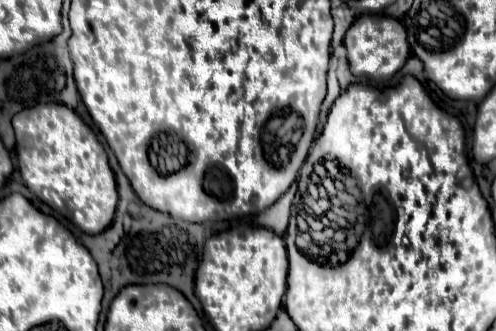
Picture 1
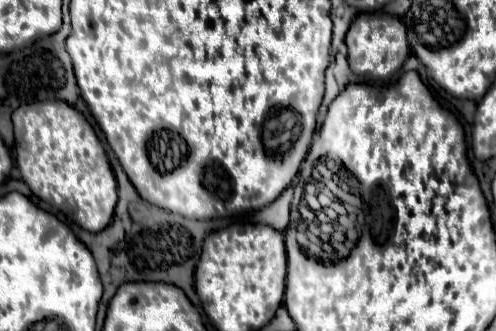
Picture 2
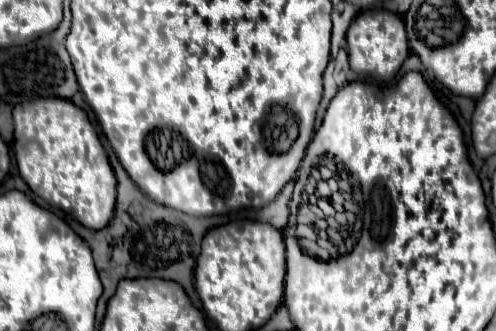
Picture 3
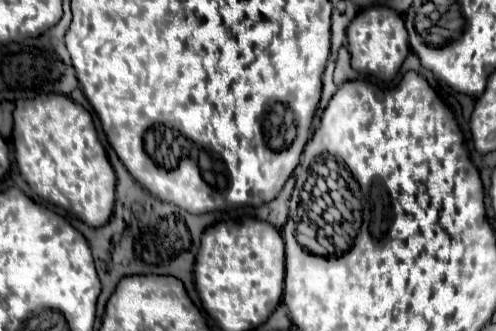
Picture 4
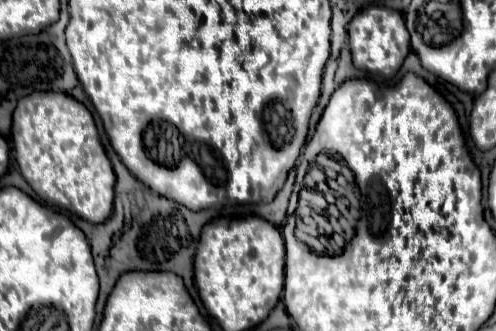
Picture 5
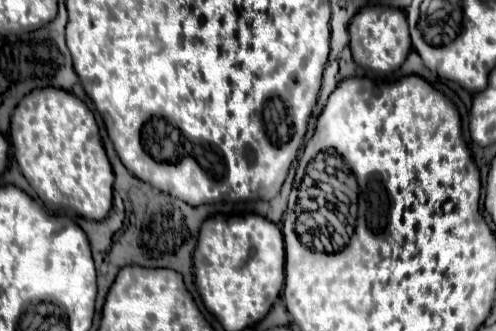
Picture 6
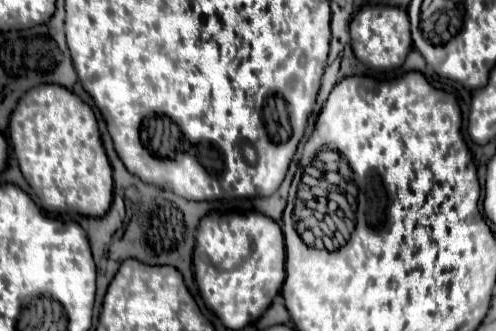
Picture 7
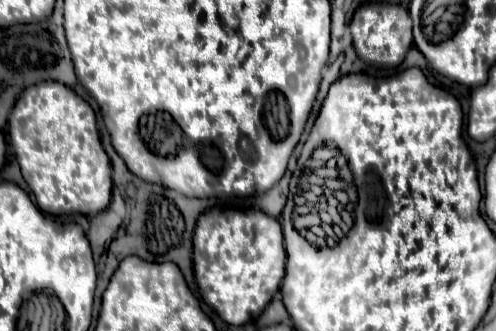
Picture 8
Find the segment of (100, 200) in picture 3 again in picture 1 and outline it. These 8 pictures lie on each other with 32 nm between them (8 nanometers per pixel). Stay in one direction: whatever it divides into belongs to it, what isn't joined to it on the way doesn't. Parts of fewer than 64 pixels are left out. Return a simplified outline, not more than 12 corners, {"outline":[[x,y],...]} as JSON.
{"outline":[[60,102],[14,114],[32,194],[88,234],[118,192],[92,128]]}

